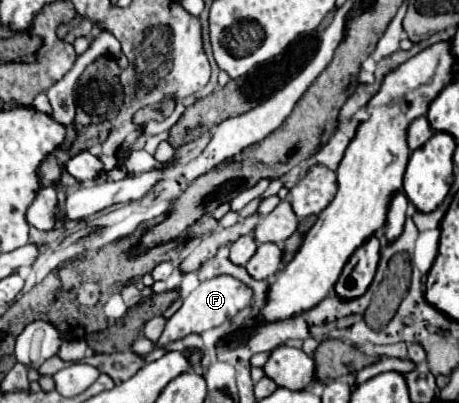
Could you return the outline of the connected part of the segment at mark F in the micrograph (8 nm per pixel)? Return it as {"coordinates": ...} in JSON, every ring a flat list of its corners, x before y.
{"coordinates":[[216,276,210,280,204,280,190,296,184,298,178,312,166,322,166,328,158,340,158,346,164,346,168,342,180,340,188,334,202,334,210,328,218,328,226,322,230,322,240,310,250,306,252,302,252,288,248,288,244,282,236,280,234,276]]}

